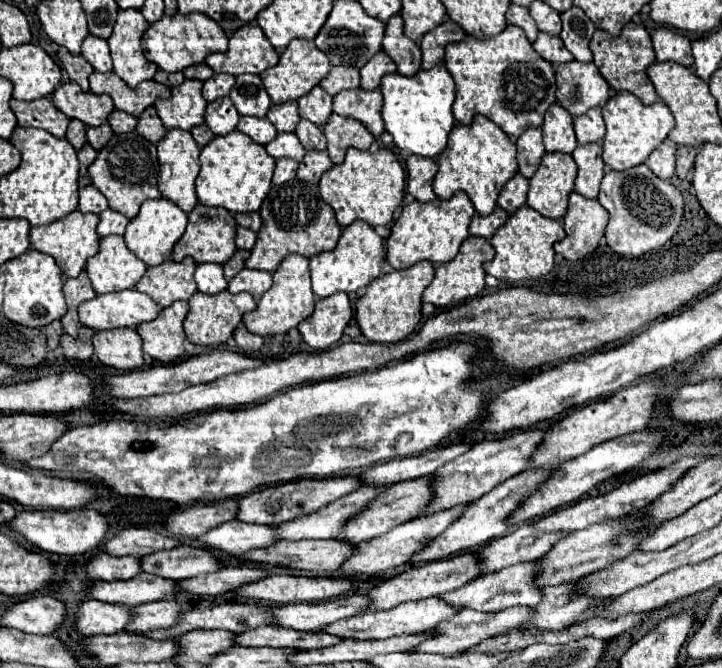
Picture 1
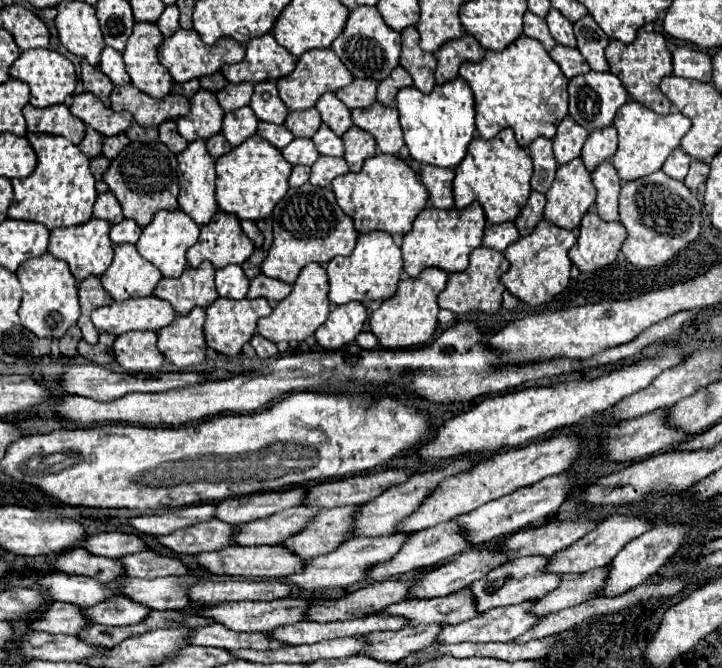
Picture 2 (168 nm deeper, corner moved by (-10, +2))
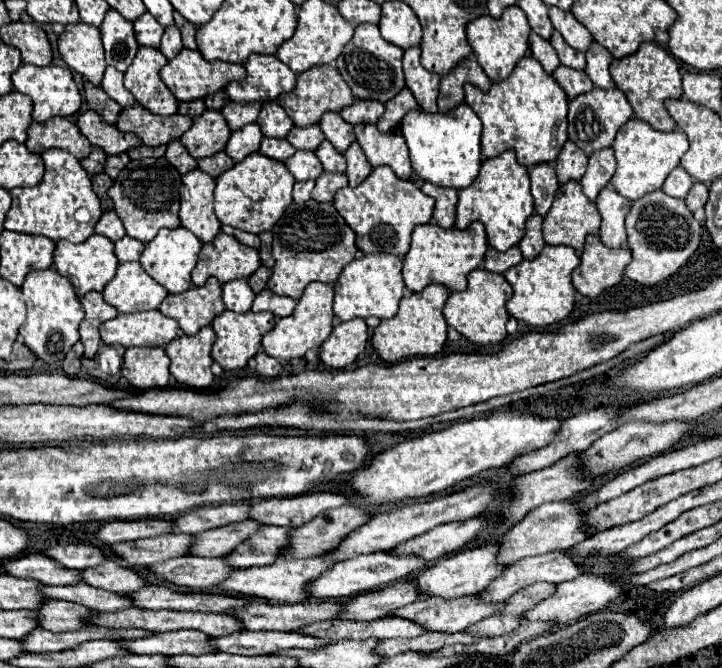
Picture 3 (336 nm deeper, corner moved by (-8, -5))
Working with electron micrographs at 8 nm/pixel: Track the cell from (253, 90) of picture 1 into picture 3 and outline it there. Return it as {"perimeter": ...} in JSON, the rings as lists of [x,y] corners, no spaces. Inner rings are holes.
{"perimeter":[[[264,102],[258,116],[258,126],[268,138],[286,138],[294,124],[278,102]]]}

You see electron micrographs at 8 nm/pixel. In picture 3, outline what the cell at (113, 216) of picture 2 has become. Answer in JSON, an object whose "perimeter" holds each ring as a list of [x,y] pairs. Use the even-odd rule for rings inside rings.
{"perimeter":[[[114,210],[102,214],[100,222],[96,224],[96,234],[106,236],[106,238],[110,238],[112,242],[116,242],[116,240],[120,240],[120,238],[126,236],[124,226],[122,226],[122,220],[118,218],[118,214],[116,214]]]}

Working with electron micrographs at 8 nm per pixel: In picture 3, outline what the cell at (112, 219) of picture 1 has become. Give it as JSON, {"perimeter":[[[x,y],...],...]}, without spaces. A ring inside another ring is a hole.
{"perimeter":[[[124,236],[122,240],[118,240],[116,244],[116,256],[120,262],[134,262],[134,260],[140,260],[140,254],[144,250],[144,244],[130,238],[130,236]]]}

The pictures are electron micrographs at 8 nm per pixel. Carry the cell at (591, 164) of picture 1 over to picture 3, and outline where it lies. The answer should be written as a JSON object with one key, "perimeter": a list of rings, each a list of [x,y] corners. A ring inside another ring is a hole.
{"perimeter":[[[606,186],[596,198],[596,206],[602,216],[602,244],[606,244],[608,248],[624,248],[628,244],[624,218],[630,210],[630,200],[622,200],[622,196],[612,186]]]}

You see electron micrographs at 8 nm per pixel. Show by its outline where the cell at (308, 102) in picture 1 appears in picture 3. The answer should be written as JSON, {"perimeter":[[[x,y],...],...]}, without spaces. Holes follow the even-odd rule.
{"perimeter":[[[326,112],[320,120],[320,128],[326,134],[326,140],[330,140],[338,152],[348,150],[348,146],[356,140],[354,126],[348,124],[346,120],[342,120],[342,116],[338,112]]]}

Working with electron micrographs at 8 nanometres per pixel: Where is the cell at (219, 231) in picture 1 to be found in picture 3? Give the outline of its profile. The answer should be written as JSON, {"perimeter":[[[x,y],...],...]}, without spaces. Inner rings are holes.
{"perimeter":[[[220,232],[214,242],[204,244],[198,264],[192,272],[194,286],[202,286],[210,276],[222,284],[236,278],[250,278],[260,266],[258,252],[240,244],[234,236]]]}

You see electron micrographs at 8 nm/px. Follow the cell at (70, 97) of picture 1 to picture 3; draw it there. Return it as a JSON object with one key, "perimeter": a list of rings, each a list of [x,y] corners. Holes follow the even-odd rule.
{"perimeter":[[[86,110],[78,118],[78,128],[80,132],[90,140],[92,146],[102,148],[108,156],[118,156],[122,152],[128,152],[130,148],[136,148],[142,144],[138,136],[134,134],[122,134],[116,126],[110,126],[98,116],[94,110]]]}

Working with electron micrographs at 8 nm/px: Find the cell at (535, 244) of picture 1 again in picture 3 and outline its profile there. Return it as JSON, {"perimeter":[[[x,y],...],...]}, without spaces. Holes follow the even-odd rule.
{"perimeter":[[[544,246],[536,260],[524,260],[518,266],[510,268],[504,278],[510,282],[514,294],[508,300],[508,312],[512,318],[532,326],[546,328],[562,322],[574,310],[574,286],[572,272],[578,268],[580,258],[570,246]]]}

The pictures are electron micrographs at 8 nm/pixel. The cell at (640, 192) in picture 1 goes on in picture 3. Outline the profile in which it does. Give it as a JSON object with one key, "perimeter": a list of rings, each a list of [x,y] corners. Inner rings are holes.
{"perimeter":[[[662,190],[650,192],[640,200],[632,202],[632,208],[626,216],[628,244],[632,250],[632,262],[626,268],[626,276],[642,286],[654,286],[680,270],[682,264],[696,252],[700,246],[700,222],[694,220],[684,200],[666,196]]]}

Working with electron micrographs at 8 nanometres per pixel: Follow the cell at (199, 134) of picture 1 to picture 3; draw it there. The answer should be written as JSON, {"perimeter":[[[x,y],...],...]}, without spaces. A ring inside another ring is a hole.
{"perimeter":[[[218,152],[216,156],[210,156],[210,158],[202,158],[198,162],[198,168],[206,174],[210,174],[212,178],[218,178],[222,172],[230,170],[234,166],[234,160],[226,154],[226,152]]]}

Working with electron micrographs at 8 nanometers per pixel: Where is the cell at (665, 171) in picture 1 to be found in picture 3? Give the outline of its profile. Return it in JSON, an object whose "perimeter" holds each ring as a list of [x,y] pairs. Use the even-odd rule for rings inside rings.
{"perimeter":[[[678,166],[670,172],[670,176],[666,178],[662,190],[672,198],[686,198],[692,184],[694,184],[694,180],[688,176],[688,172],[682,166]]]}

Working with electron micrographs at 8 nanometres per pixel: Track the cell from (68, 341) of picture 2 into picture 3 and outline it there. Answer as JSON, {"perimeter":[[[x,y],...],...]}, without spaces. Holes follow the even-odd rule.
{"perimeter":[[[76,342],[76,344],[72,346],[72,350],[66,354],[64,362],[62,362],[64,372],[70,374],[70,376],[76,376],[76,374],[80,372],[80,358],[82,358],[82,356],[84,356],[84,346],[82,346],[80,342]]]}

